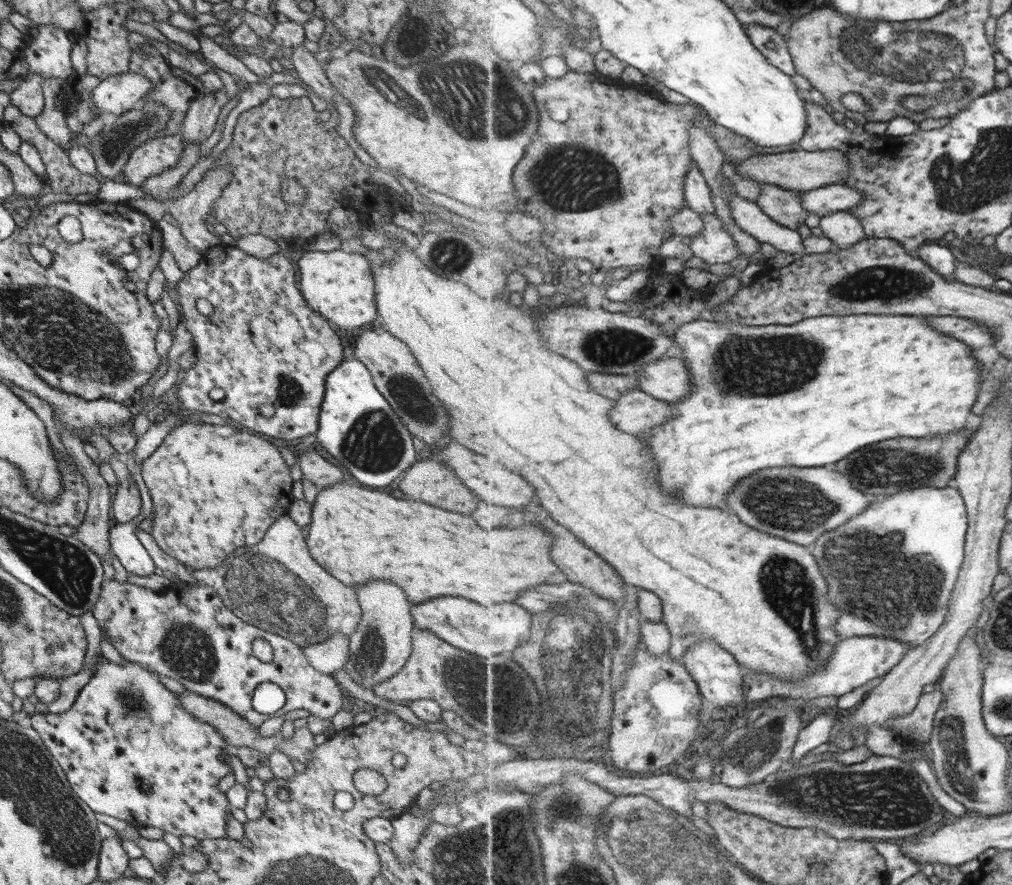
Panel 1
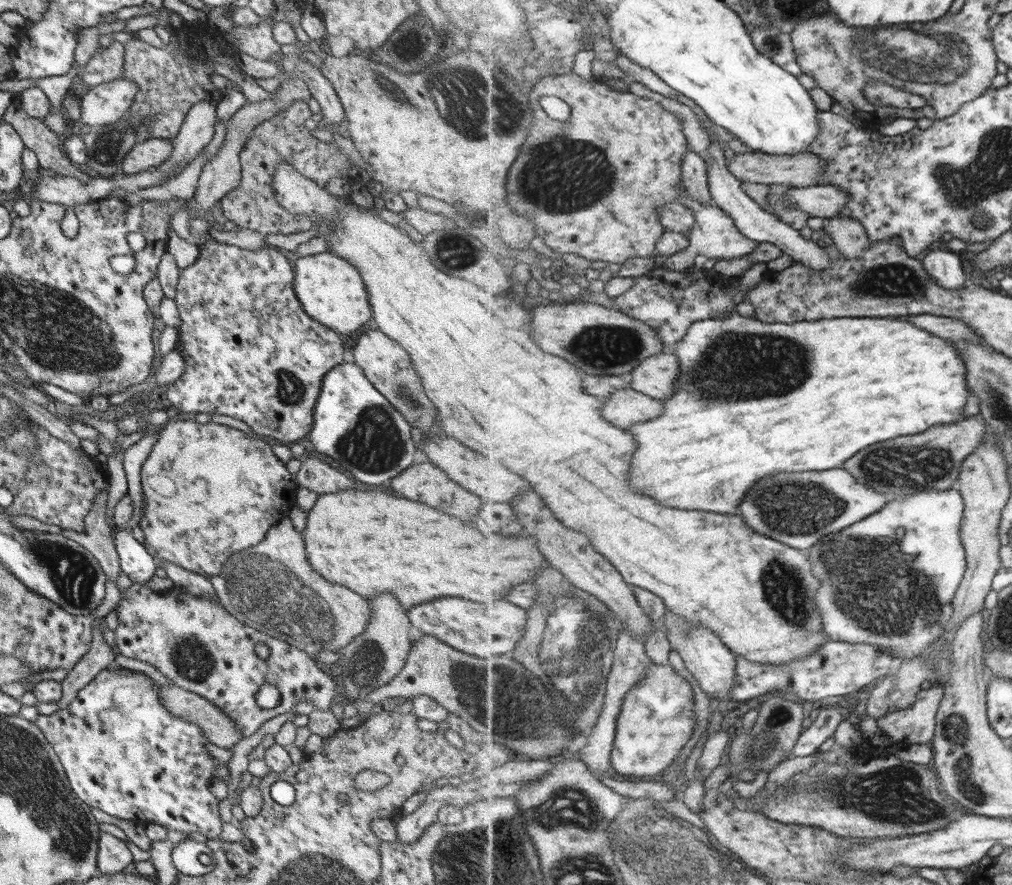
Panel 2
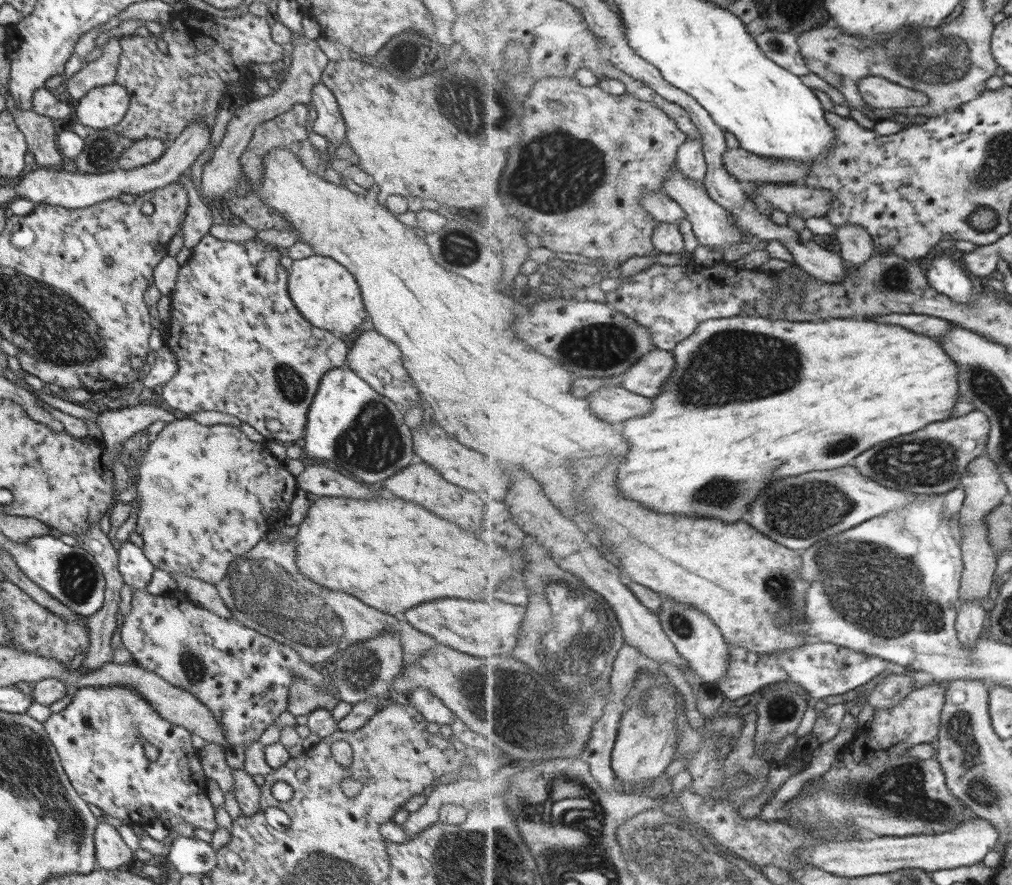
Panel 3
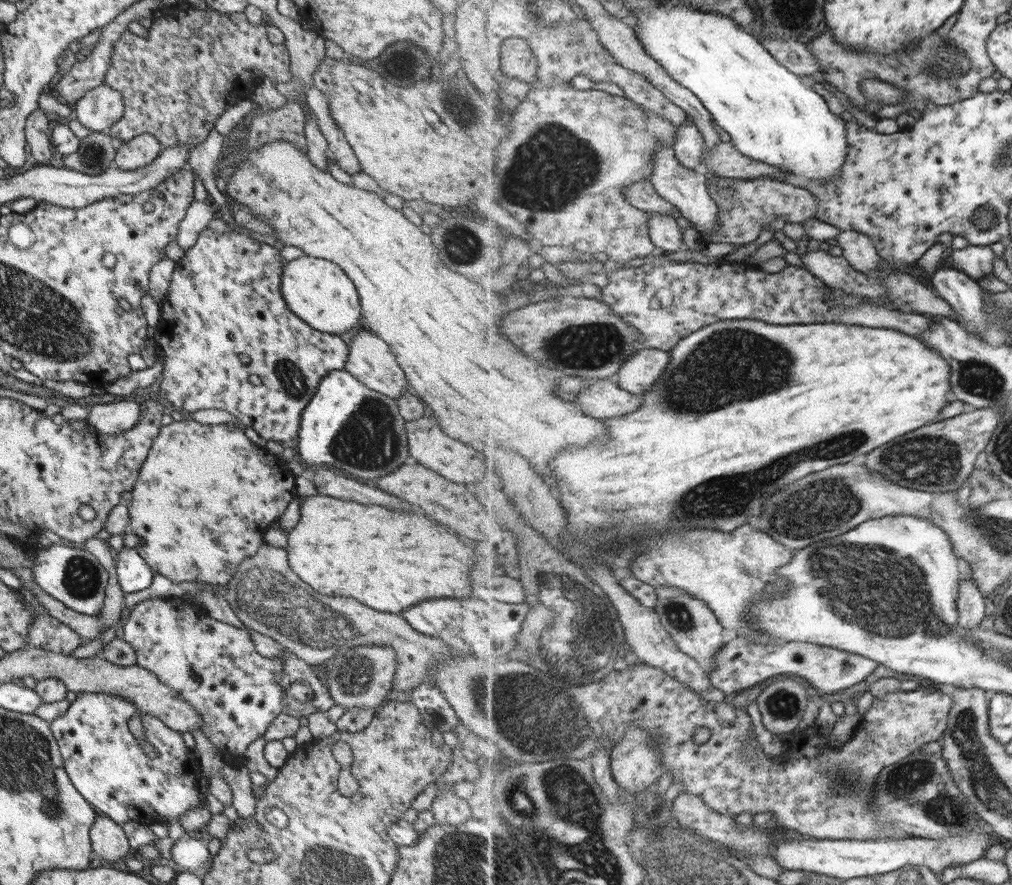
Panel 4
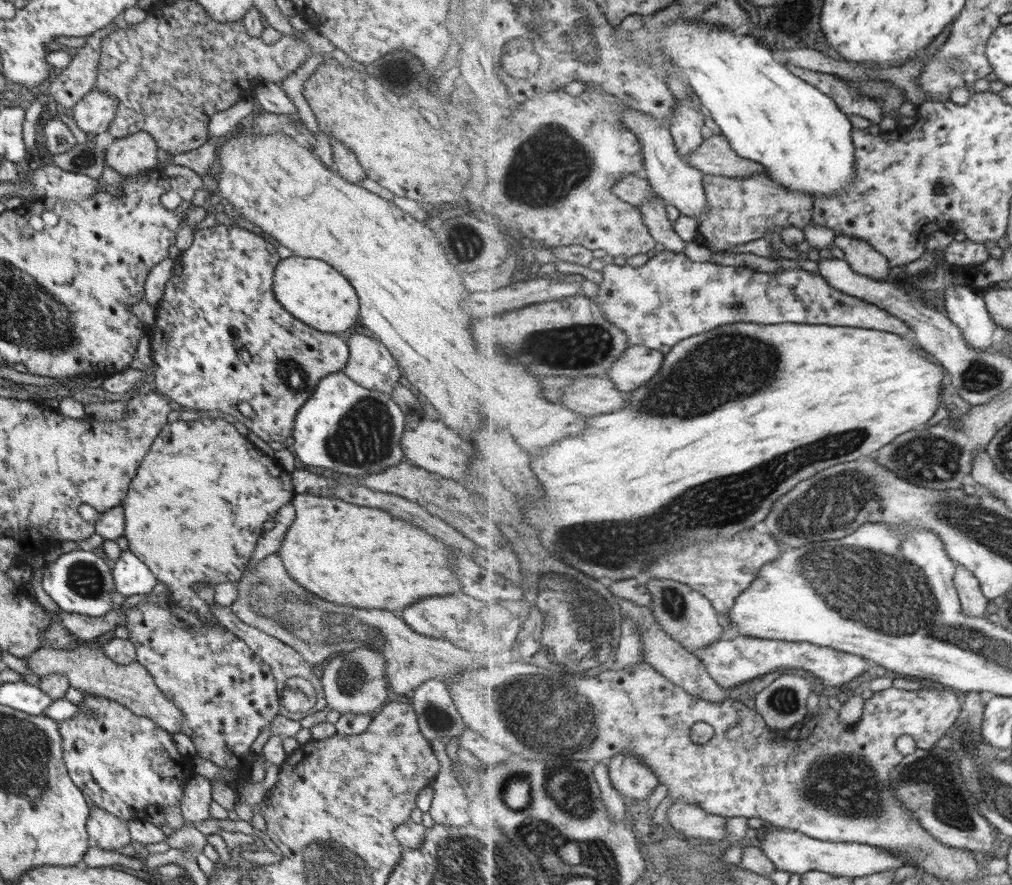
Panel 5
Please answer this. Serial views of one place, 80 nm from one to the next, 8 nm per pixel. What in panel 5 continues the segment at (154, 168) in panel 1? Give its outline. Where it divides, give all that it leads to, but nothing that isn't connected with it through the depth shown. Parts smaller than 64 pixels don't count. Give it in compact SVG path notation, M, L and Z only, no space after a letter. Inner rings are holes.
M140 131L113 139L104 151L104 161L111 170L127 177L155 167L159 155L153 138Z

